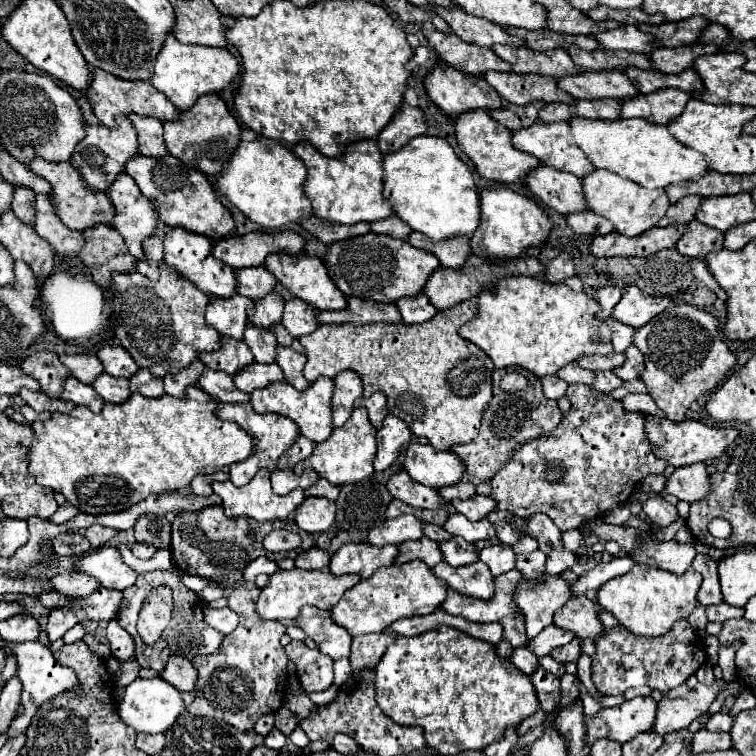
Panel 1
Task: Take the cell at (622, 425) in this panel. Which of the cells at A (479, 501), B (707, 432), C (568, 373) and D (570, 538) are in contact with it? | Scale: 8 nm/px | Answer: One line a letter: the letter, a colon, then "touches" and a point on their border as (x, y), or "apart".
A: touches (495, 501)
B: touches (650, 443)
C: touches (581, 383)
D: touches (572, 529)

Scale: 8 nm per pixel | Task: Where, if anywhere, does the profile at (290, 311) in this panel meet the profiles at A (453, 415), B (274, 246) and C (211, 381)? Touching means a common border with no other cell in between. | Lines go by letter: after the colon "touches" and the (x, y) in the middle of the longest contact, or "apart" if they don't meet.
A: touches (310, 331)
B: apart
C: apart

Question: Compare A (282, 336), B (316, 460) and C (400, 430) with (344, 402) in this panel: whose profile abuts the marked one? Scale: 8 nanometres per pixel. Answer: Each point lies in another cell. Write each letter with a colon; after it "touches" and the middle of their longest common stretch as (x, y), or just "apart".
A: apart
B: touches (346, 421)
C: apart

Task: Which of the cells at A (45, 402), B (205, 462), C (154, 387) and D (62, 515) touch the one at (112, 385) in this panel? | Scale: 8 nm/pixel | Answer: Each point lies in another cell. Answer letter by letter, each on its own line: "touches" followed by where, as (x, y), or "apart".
A: apart
B: touches (119, 403)
C: touches (129, 386)
D: apart

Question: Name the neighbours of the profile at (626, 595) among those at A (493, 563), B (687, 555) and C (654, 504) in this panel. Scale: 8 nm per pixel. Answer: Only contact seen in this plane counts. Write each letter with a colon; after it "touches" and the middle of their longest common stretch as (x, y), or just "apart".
A: apart
B: touches (663, 569)
C: apart

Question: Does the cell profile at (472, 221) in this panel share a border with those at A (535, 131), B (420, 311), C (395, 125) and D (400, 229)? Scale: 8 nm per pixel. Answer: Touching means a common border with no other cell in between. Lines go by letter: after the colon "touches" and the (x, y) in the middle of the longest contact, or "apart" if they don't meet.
A: apart
B: apart
C: touches (405, 144)
D: touches (403, 222)

